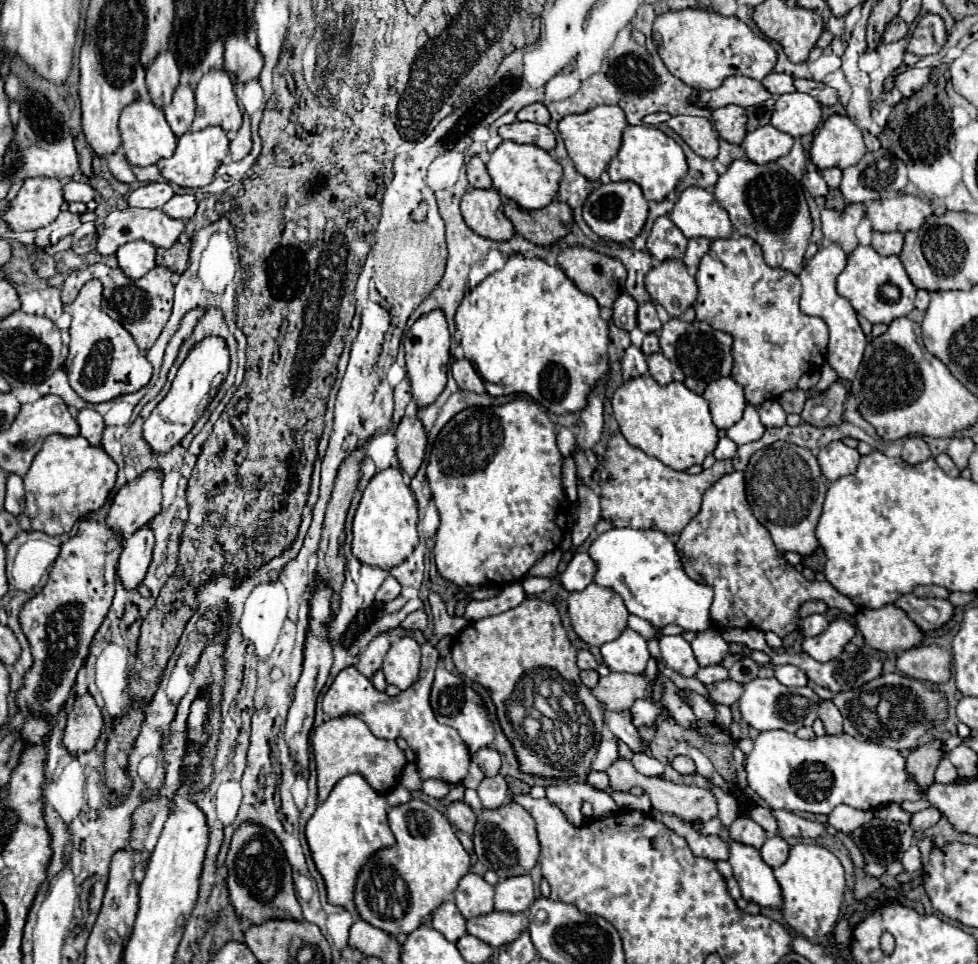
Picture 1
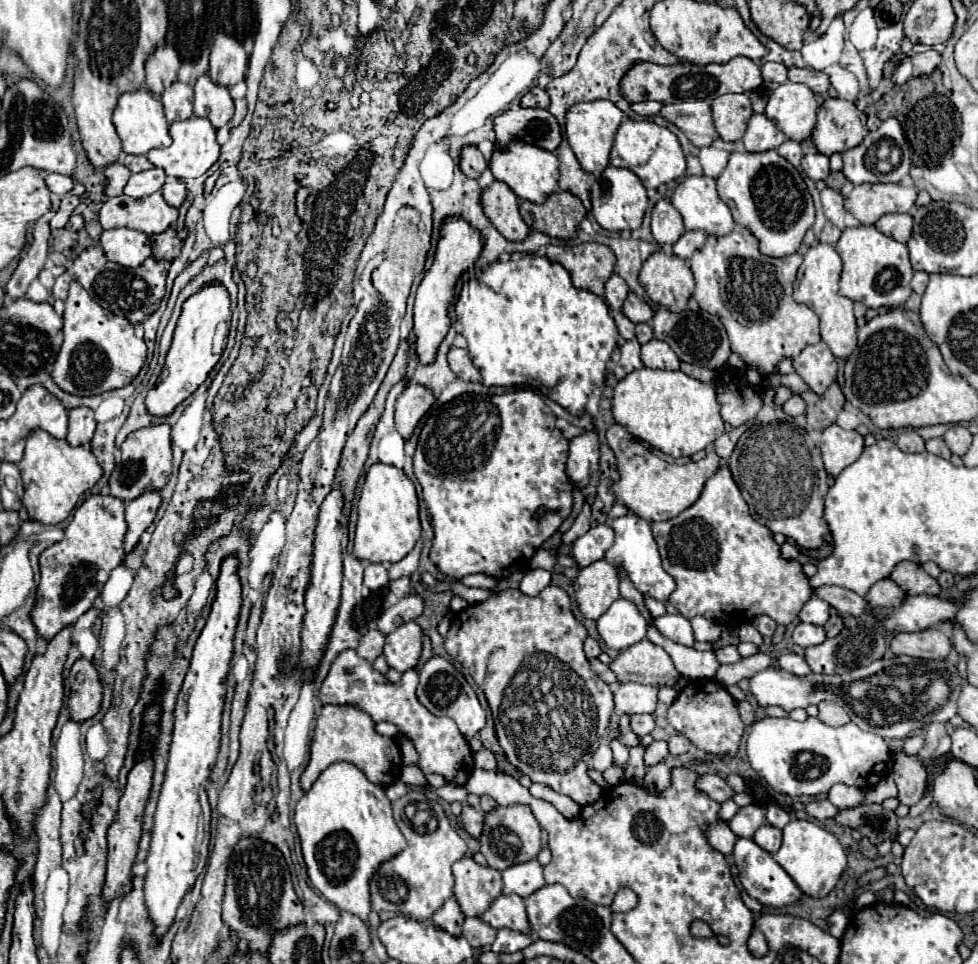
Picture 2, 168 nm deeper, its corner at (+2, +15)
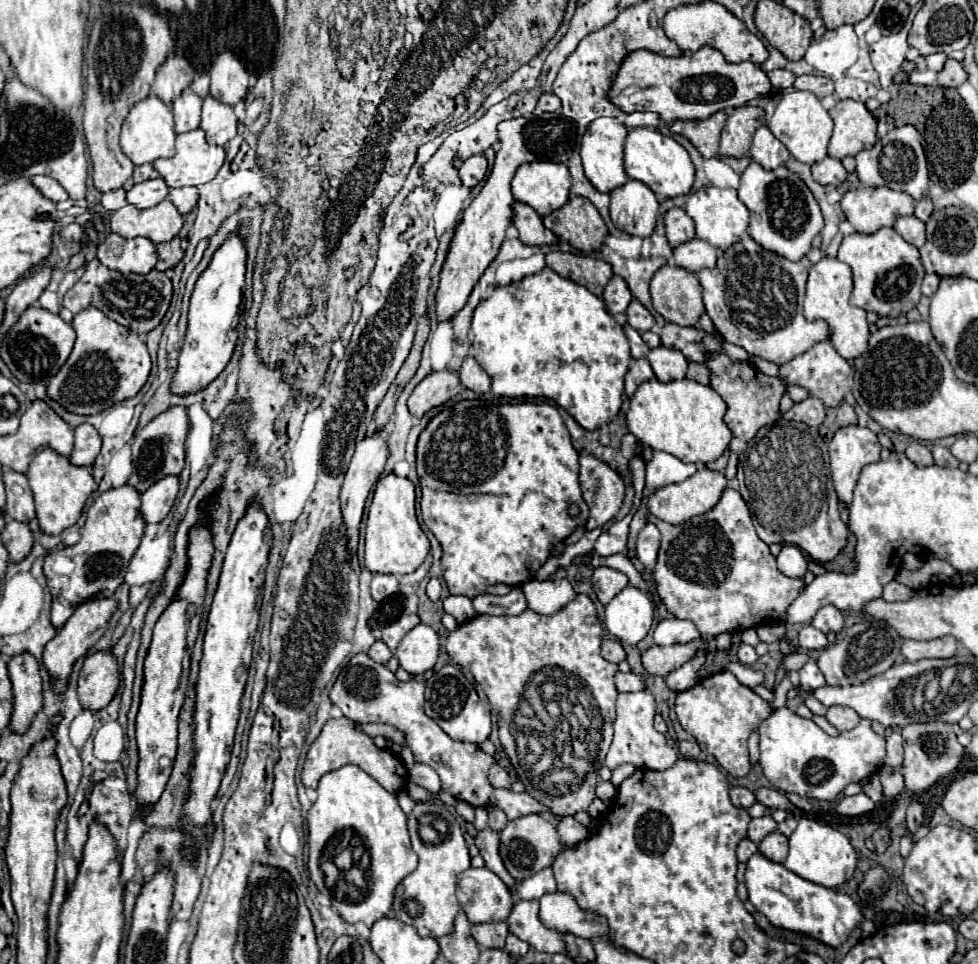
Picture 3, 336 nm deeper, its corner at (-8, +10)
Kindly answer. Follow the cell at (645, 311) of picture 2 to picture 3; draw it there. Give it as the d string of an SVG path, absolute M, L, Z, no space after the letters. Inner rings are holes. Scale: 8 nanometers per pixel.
M638 300L630 302L630 306L626 310L626 318L628 318L628 324L638 332L646 332L646 330L650 330L654 326L652 314Z

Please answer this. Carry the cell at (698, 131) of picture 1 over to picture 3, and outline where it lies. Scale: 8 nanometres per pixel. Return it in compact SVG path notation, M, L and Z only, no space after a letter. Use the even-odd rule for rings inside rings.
M716 112L708 120L676 120L670 124L670 132L688 138L698 148L702 158L714 158L718 156L720 132L726 118L726 112Z

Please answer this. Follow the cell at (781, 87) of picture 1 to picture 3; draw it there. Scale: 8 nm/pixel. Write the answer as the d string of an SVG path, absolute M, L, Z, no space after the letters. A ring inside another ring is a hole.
M772 70L772 72L768 74L768 78L770 78L770 82L772 82L772 86L774 86L776 90L786 90L786 88L792 88L796 76L790 74L788 70Z

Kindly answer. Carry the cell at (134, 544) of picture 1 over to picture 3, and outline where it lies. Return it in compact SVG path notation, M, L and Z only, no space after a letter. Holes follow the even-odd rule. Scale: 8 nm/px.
M168 474L166 478L160 478L158 482L154 482L154 486L150 486L150 490L146 490L146 494L140 496L144 520L148 524L164 520L170 508L174 506L176 494L178 494L178 476Z

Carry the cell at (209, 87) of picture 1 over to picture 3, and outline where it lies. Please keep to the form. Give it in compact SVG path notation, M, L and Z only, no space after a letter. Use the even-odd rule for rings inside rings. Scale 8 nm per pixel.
M212 96L204 98L200 128L206 132L206 142L214 146L224 146L236 136L236 126L238 118L228 104L222 104Z

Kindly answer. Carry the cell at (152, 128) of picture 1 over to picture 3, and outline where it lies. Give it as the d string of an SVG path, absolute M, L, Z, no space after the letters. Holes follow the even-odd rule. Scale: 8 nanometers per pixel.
M154 94L146 96L144 100L140 100L130 114L126 116L124 124L122 124L122 134L120 134L120 144L122 144L122 152L134 162L134 166L142 166L146 162L154 162L156 158L172 158L176 154L174 150L174 140L176 140L176 132L174 132L174 120L172 120L172 112L170 108Z

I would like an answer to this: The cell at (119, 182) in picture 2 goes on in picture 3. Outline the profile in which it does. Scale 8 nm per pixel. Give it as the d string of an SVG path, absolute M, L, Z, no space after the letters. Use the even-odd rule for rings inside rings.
M120 188L120 190L114 190L114 192L106 192L106 194L102 194L100 204L104 206L106 212L116 212L118 208L122 208L122 206L128 204L128 202L126 202L126 190Z

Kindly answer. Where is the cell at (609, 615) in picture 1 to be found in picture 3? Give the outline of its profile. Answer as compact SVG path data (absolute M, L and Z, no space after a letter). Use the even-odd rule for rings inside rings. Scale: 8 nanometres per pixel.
M598 566L594 570L592 588L594 588L594 592L602 604L608 604L626 586L628 586L628 578L620 570L614 570L608 566Z

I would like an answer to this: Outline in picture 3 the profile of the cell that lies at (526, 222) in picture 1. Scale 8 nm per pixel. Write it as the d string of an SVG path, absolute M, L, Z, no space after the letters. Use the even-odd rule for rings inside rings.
M582 196L570 198L562 208L546 216L544 226L582 252L596 252L608 234L608 228L598 210L594 210L594 204Z

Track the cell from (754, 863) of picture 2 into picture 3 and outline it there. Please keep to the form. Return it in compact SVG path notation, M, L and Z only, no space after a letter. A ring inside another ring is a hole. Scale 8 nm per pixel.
M762 854L750 856L746 866L746 888L750 894L750 902L760 914L770 920L772 926L806 934L832 948L838 948L842 942L846 942L856 926L862 930L862 938L868 938L876 932L876 924L862 916L860 908L848 894L808 882L784 868L784 864L772 862Z

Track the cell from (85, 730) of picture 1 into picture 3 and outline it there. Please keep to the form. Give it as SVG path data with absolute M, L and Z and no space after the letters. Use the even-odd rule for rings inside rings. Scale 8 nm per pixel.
M108 650L88 654L78 678L80 704L92 712L110 704L120 686L118 660Z

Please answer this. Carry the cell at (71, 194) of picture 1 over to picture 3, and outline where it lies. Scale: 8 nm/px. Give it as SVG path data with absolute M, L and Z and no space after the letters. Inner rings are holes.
M34 176L30 178L30 182L42 192L44 198L50 198L52 202L60 202L60 200L68 200L66 190L50 176Z

